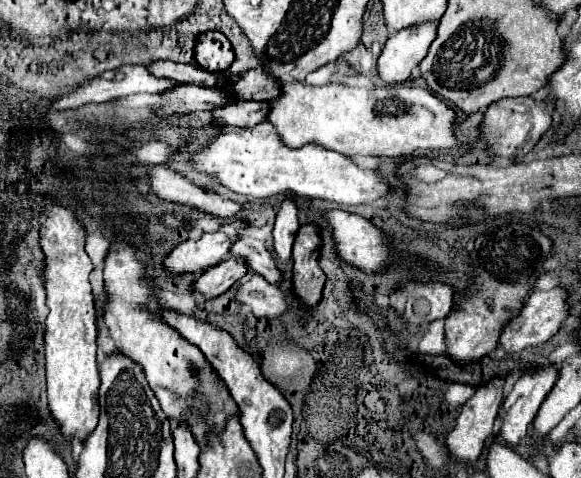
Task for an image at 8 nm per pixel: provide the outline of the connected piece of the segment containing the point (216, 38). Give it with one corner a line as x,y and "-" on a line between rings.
207,31
207,33
199,35
199,39
197,39
195,61
199,67
203,67
207,71
221,73
231,67
231,63
235,61
235,53
233,53
229,39
223,33

